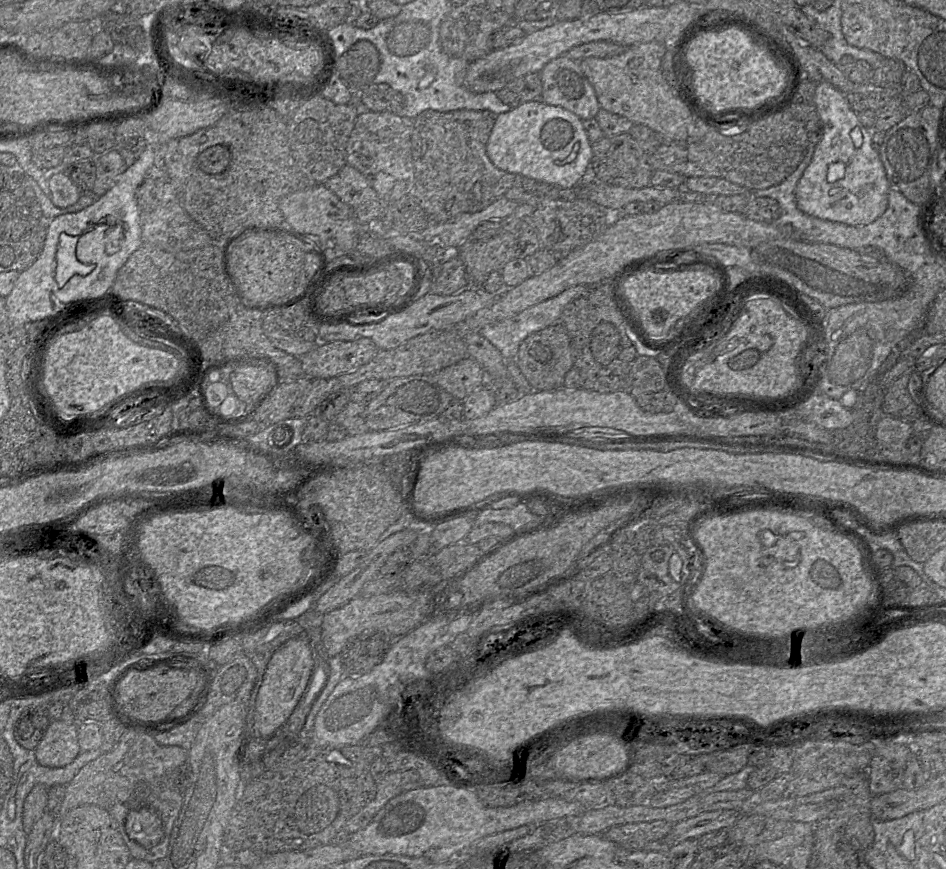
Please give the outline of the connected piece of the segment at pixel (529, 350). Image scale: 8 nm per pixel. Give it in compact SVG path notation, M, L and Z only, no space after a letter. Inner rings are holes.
M557 323L528 335L518 348L516 365L533 391L556 390L563 387L565 375L574 366L573 350L565 328Z

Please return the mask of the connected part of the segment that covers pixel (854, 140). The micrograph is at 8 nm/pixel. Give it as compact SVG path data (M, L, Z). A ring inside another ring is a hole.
M817 82L815 110L824 123L824 135L815 145L812 160L796 185L797 207L805 214L823 220L847 225L870 224L885 212L890 189L884 165L872 142L872 131L859 121L858 113L850 107L846 94L830 82Z

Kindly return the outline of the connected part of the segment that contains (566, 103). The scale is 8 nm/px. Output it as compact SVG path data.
M560 56L547 63L540 75L544 103L562 107L582 120L596 117L600 105L579 61Z

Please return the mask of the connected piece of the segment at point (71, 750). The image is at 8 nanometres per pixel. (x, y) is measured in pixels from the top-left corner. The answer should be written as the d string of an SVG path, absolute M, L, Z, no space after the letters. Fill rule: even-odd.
M52 721L38 746L35 748L37 762L45 767L60 768L81 753L78 743L78 723Z

